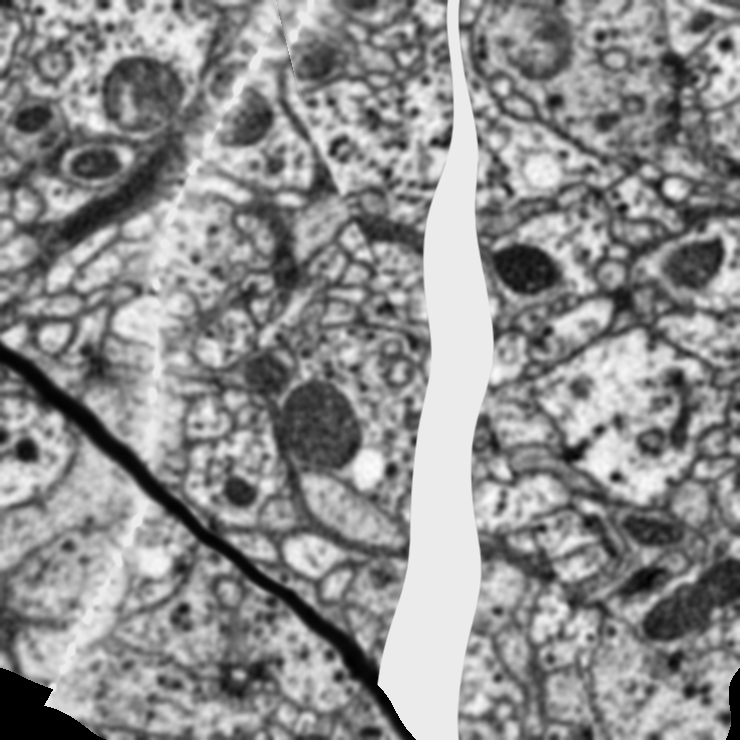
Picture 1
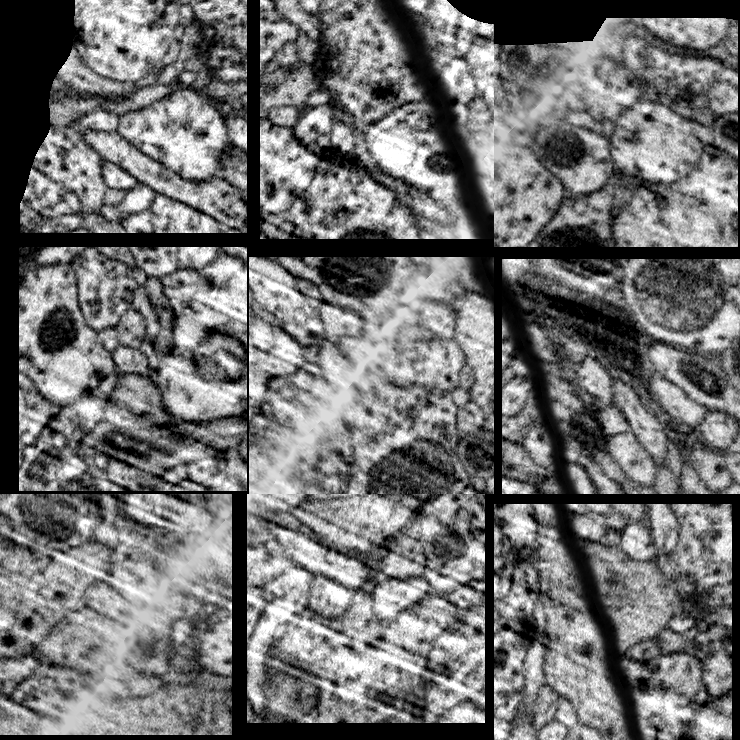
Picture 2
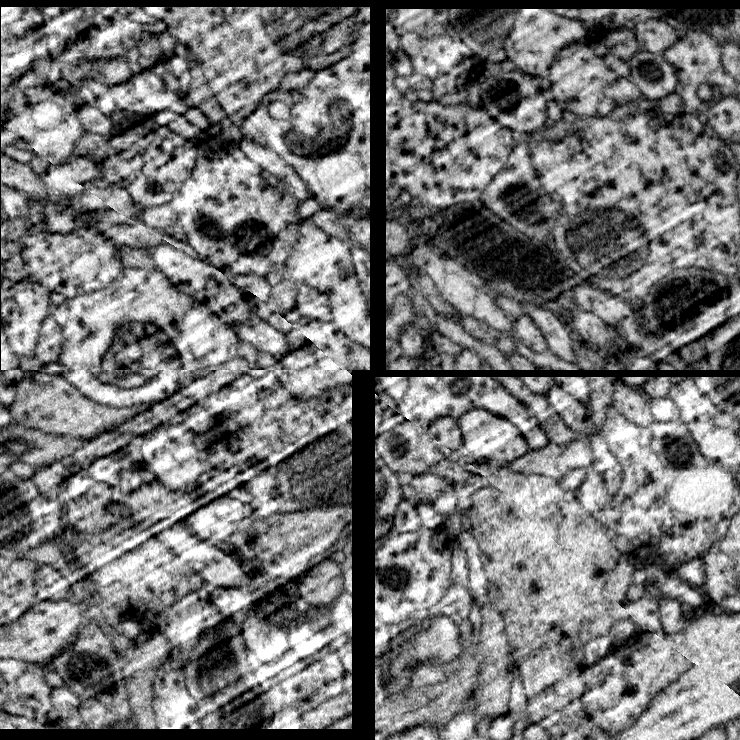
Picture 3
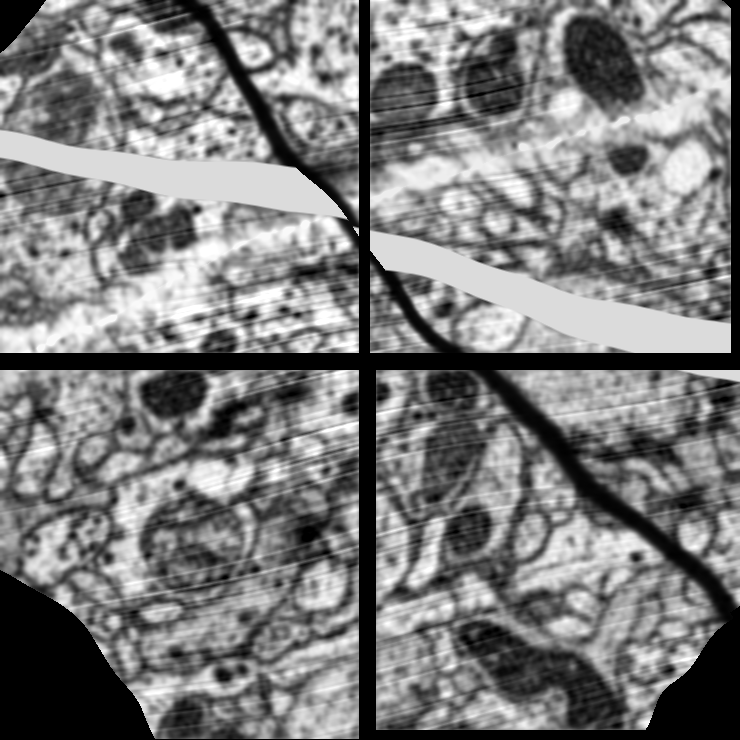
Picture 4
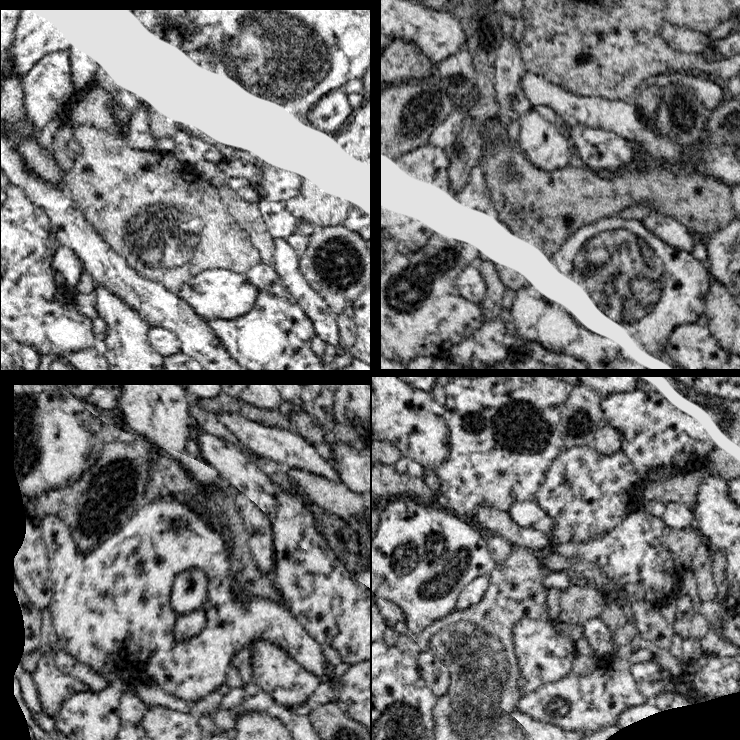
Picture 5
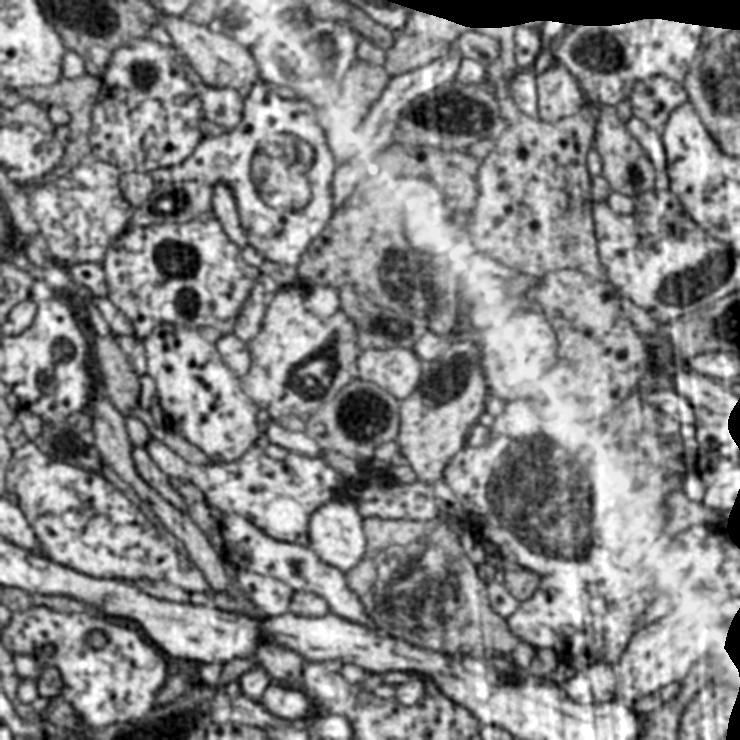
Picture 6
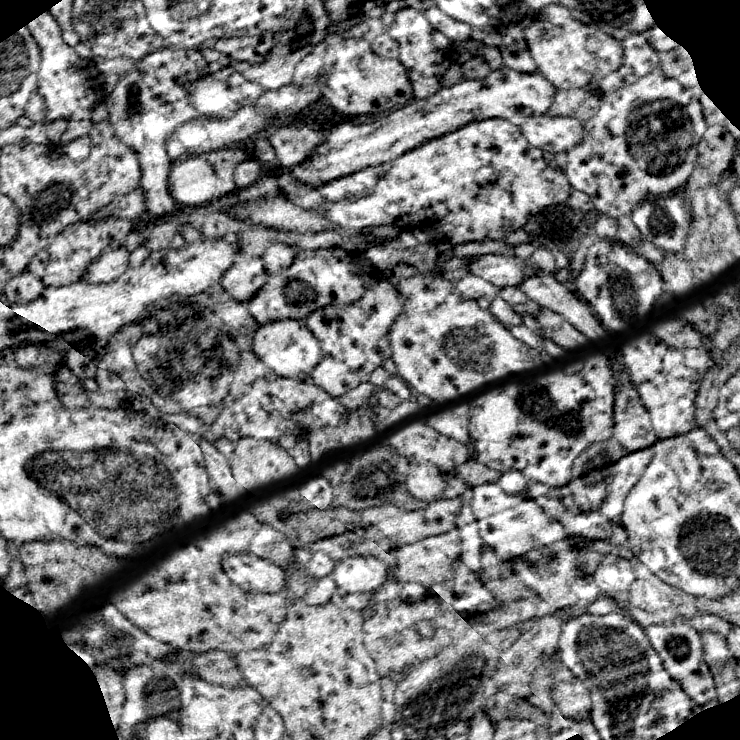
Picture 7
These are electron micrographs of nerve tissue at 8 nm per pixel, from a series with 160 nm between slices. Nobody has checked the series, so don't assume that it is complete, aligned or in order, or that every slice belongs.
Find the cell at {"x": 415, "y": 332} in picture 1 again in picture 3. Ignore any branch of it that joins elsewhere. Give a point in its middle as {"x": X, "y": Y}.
{"x": 261, "y": 335}

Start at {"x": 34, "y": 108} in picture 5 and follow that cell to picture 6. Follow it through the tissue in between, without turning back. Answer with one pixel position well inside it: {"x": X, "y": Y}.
{"x": 594, "y": 684}

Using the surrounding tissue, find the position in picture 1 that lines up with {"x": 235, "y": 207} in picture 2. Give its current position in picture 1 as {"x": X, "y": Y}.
{"x": 667, "y": 292}

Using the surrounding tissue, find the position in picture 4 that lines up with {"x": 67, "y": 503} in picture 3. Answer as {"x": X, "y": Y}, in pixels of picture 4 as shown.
{"x": 270, "y": 698}

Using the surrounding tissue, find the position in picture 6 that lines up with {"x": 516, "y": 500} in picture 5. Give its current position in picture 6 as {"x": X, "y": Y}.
{"x": 99, "y": 272}

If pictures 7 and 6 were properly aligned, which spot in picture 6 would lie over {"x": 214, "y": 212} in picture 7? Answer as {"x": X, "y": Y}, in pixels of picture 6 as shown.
{"x": 304, "y": 669}

